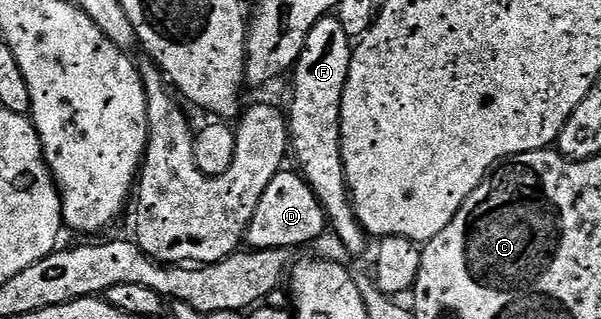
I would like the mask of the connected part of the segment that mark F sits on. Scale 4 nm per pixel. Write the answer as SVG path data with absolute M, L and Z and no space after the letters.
M339 17L323 18L308 33L304 50L294 67L296 91L292 94L292 114L290 110L290 146L294 158L296 154L297 160L304 165L303 176L322 204L331 233L336 233L337 240L350 253L360 254L367 248L370 238L352 205L340 143L340 117L353 49L353 39L349 38Z

